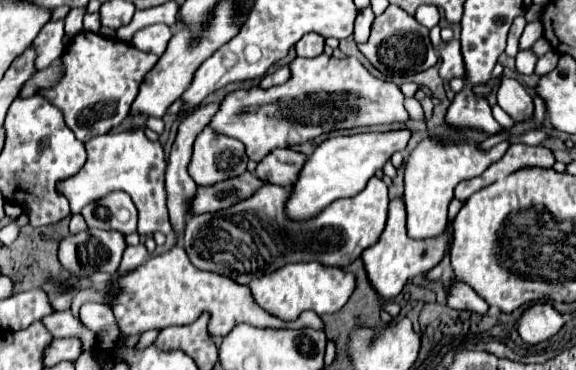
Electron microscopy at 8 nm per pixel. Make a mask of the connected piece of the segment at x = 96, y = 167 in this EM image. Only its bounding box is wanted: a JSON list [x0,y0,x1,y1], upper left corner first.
[59,131,171,235]

